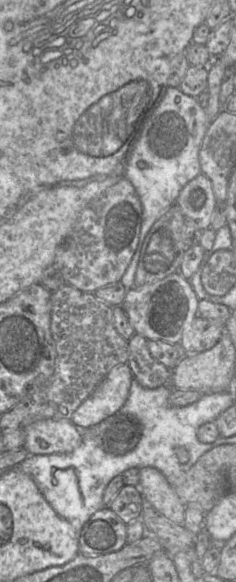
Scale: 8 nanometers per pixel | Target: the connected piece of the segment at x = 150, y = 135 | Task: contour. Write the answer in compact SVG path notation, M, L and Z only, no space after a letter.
M168 86L159 104L148 111L135 142L130 145L124 175L134 186L142 205L137 248L120 279L127 290L134 287L135 273L148 231L167 209L175 205L176 198L186 183L202 173L199 151L211 122L197 99L184 94L179 87Z

